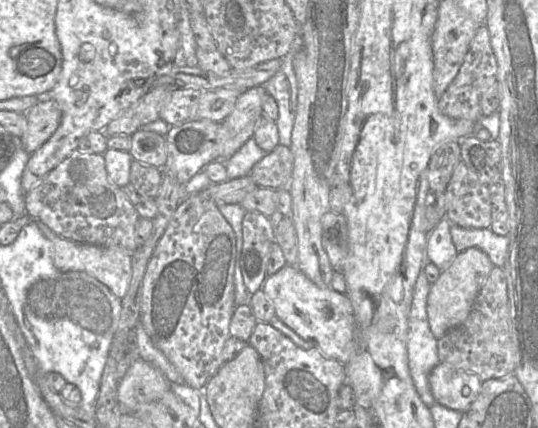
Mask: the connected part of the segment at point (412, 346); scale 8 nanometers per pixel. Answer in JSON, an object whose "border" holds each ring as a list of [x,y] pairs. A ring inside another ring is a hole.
{"border":[[[424,269],[419,273],[414,290],[411,309],[408,317],[407,354],[408,366],[413,384],[424,404],[430,409],[436,403],[429,385],[429,375],[440,361],[438,357],[438,340],[433,335],[428,321],[427,299],[431,284],[426,278]]]}

